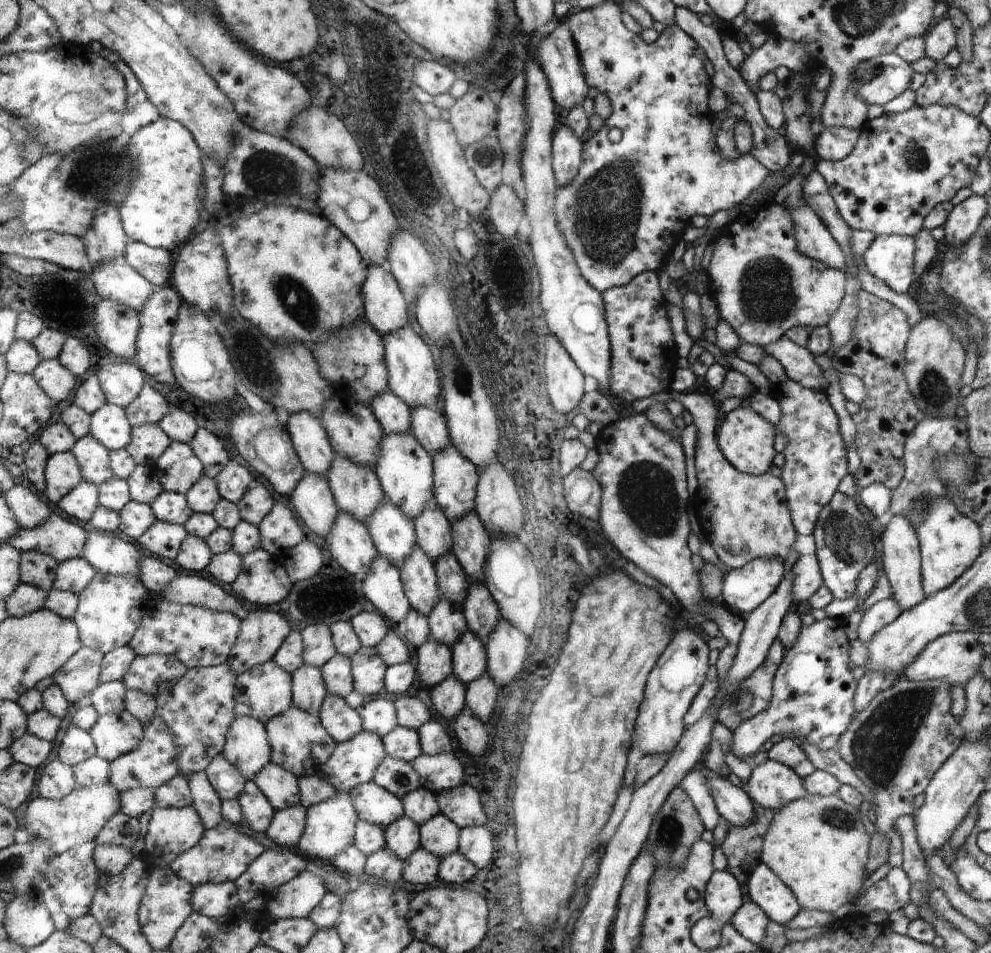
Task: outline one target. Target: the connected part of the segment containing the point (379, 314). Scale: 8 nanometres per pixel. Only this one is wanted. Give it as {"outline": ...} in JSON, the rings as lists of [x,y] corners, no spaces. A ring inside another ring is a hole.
{"outline":[[[369,266],[369,276],[361,289],[365,300],[365,320],[384,336],[400,334],[406,328],[406,306],[401,287],[383,266]]]}

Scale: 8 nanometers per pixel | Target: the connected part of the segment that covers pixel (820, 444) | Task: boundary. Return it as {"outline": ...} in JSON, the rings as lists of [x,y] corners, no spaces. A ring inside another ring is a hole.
{"outline":[[[792,379],[773,387],[771,395],[782,410],[778,432],[786,436],[786,448],[782,450],[784,466],[782,482],[785,483],[789,509],[798,534],[810,536],[820,520],[821,510],[832,500],[836,490],[842,490],[846,474],[850,474],[850,454],[844,450],[840,436],[840,423],[826,396],[827,390],[810,390]]]}

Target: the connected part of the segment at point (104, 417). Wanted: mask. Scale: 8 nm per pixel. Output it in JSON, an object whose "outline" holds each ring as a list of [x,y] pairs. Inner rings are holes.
{"outline":[[[106,403],[92,415],[91,433],[111,451],[132,444],[133,427],[127,409],[114,403]]]}

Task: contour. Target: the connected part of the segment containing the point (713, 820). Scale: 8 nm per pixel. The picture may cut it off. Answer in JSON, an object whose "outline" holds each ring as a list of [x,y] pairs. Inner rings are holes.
{"outline":[[[698,766],[698,768],[686,774],[679,786],[688,794],[688,798],[690,798],[694,808],[698,811],[705,829],[714,830],[720,822],[721,816],[707,782],[708,778],[702,774],[702,770]]]}

